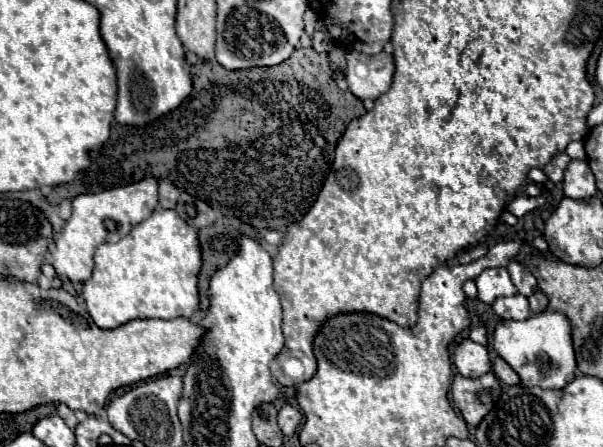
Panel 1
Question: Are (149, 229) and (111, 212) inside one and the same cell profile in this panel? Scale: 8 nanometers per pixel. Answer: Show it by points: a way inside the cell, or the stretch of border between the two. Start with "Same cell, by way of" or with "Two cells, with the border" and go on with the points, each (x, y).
Two cells, with the border (95, 265), (93, 257), (96, 248), (100, 244), (104, 242), (119, 242), (132, 231), (132, 228), (135, 228), (140, 222), (147, 220), (158, 206)

